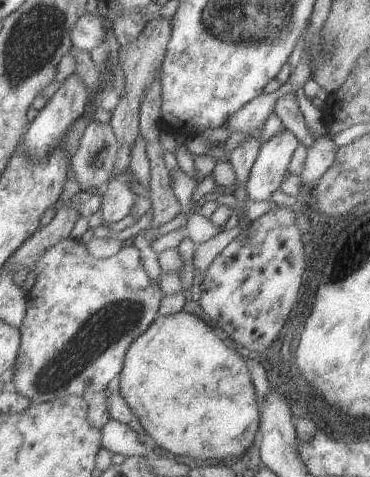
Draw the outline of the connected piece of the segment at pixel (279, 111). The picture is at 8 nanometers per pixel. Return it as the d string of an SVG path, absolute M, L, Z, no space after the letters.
M295 92L279 98L279 101L275 104L275 109L275 113L283 122L286 130L293 132L300 143L309 148L316 142L317 139L310 134L307 127L298 95Z

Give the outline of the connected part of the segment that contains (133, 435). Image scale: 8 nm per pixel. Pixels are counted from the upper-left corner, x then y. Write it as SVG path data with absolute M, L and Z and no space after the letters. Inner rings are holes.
M113 419L102 429L102 447L125 458L150 457L151 447L127 424Z

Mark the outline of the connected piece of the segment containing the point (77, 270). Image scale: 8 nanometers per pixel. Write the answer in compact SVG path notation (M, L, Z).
M62 239L58 244L51 246L43 255L40 256L36 263L37 280L28 294L28 312L26 320L20 330L22 331L22 349L18 357L18 362L14 365L12 377L13 389L16 393L29 398L31 401L47 403L64 397L79 396L91 397L99 392L105 391L113 381L122 374L126 355L135 343L150 327L155 323L160 313L160 307L164 298L163 290L157 284L151 282L143 260L139 252L139 243L133 246L125 246L115 257L99 259L91 255L88 246L81 244L77 239Z

